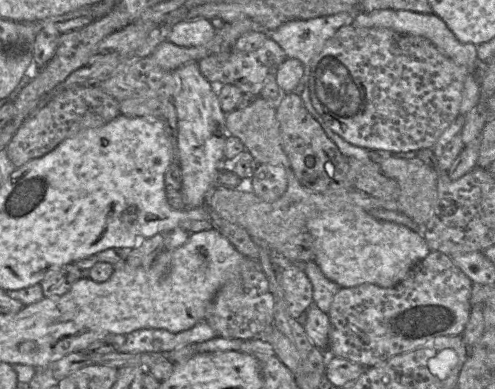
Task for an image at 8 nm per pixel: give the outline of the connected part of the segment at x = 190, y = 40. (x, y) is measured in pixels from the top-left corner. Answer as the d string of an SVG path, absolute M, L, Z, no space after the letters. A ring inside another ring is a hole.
M205 18L180 20L171 25L168 41L183 46L199 46L209 42L215 35L216 29Z

